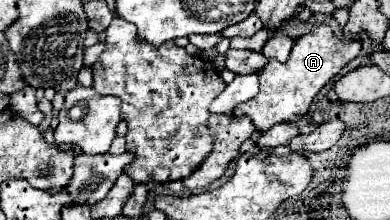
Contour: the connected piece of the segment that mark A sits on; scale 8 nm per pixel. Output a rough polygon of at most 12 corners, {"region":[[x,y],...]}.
{"region":[[320,25],[288,61],[268,59],[260,93],[234,109],[262,133],[300,119],[362,49]]}

